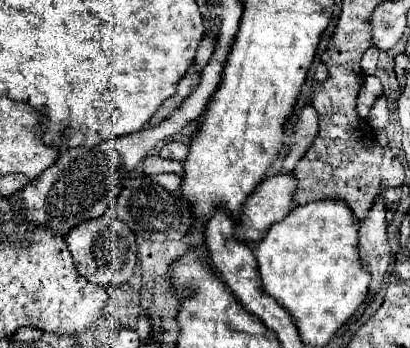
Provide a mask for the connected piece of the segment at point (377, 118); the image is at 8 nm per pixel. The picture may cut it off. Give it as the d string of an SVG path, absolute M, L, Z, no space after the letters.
M380 95L376 99L376 103L372 105L370 109L370 115L368 115L368 123L376 129L376 131L382 131L386 125L388 125L388 105L386 105L386 97Z

